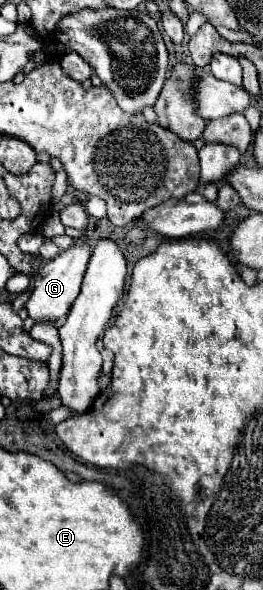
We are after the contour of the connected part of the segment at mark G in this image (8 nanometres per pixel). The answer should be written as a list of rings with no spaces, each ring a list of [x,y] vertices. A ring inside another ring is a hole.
[[[83,234],[79,238],[73,238],[73,244],[67,250],[63,250],[55,260],[43,264],[39,274],[33,278],[33,294],[31,294],[29,302],[25,304],[25,308],[33,320],[45,320],[45,318],[61,320],[67,316],[69,306],[79,296],[83,274],[85,274],[87,262],[91,258],[91,250],[93,250],[91,240]]]

